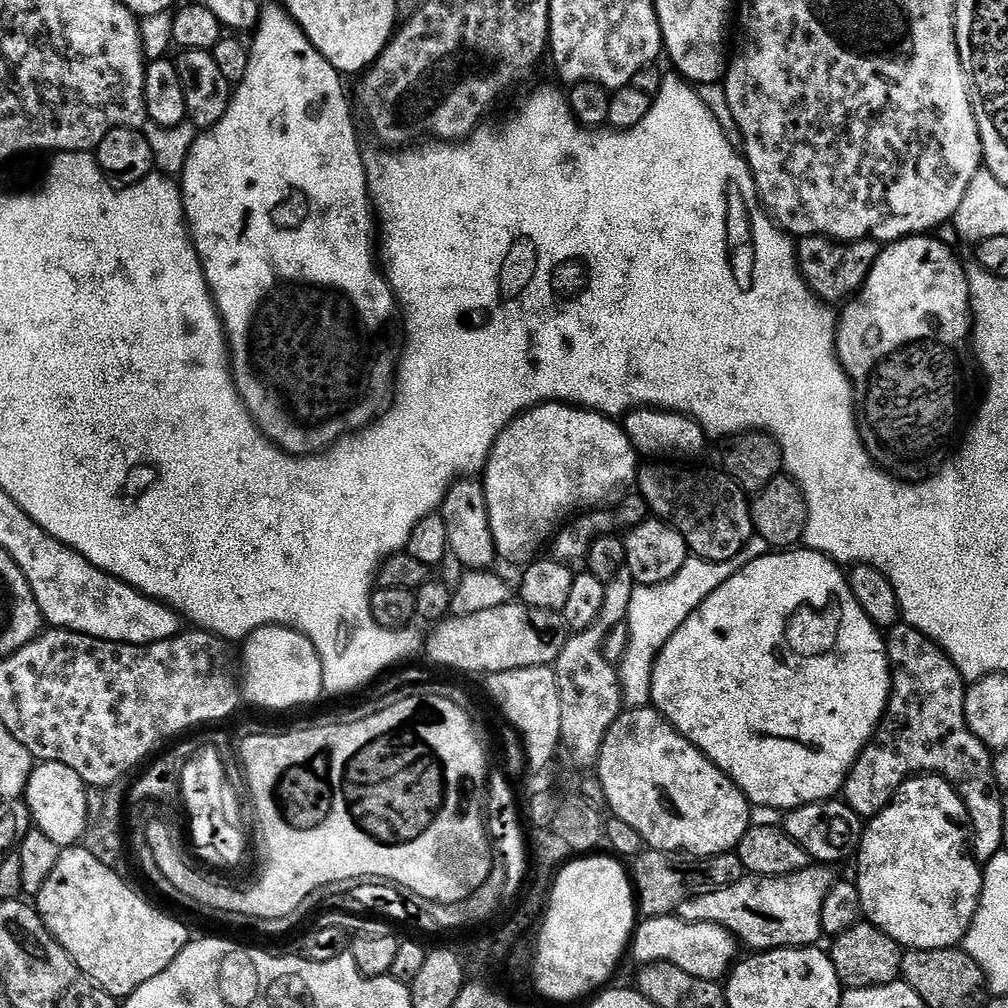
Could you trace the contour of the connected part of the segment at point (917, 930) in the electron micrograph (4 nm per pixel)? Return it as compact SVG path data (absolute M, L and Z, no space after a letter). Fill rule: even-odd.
M932 778L905 780L902 790L895 793L888 805L863 825L855 853L854 883L863 919L901 949L916 948L912 950L920 954L952 950L963 941L976 912L982 886L979 865L968 864L964 858L964 836L959 826L948 817L947 810L932 793L936 785L937 781Z

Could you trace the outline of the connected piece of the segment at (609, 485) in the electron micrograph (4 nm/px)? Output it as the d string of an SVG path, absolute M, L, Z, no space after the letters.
M539 404L537 408L530 408L526 412L521 412L519 416L515 416L505 428L500 431L492 449L488 455L488 462L482 469L482 487L484 490L484 501L486 502L486 510L488 511L488 521L490 522L490 534L492 541L496 547L497 557L501 561L513 560L514 563L523 565L525 562L531 561L537 555L536 551L543 546L544 543L553 539L554 533L565 522L571 521L577 514L587 513L589 510L604 510L609 506L608 503L623 490L624 484L628 484L637 479L638 476L638 453L632 447L628 440L627 434L623 427L615 419L609 418L602 412L593 412L587 408L577 408L570 404Z

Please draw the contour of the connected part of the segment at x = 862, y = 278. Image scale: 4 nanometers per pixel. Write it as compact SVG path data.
M801 236L796 244L796 262L800 277L817 300L836 306L859 293L880 256L880 249L881 245L871 238L845 242L831 240L829 236Z

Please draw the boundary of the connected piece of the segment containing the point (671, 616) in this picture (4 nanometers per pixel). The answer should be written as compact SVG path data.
M747 548L726 562L714 564L690 556L674 578L664 583L651 584L649 587L635 587L624 623L625 630L628 630L628 638L620 664L616 667L618 683L627 707L647 705L651 699L652 668L656 663L656 656L673 636L674 631L678 630L678 626L684 623L718 586L722 586L723 582L728 581L738 570L744 569L755 559L755 553L751 552L752 550Z

